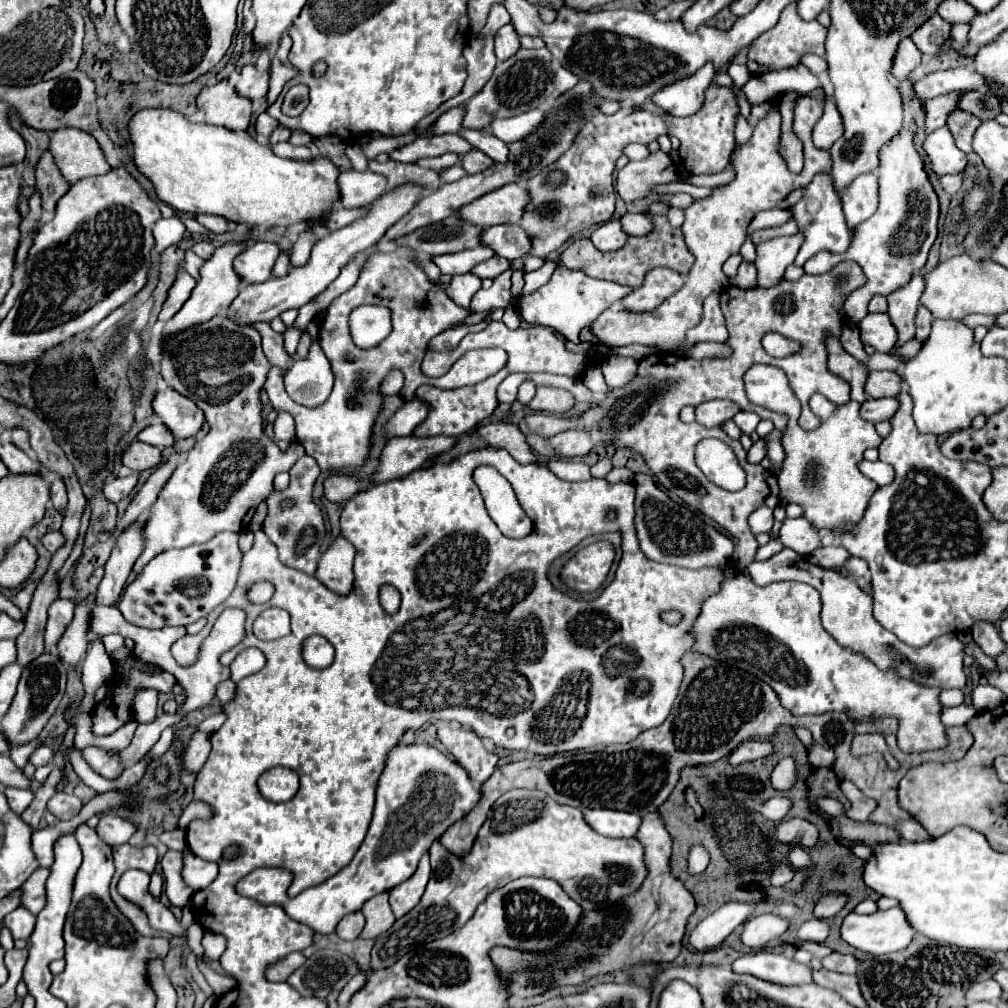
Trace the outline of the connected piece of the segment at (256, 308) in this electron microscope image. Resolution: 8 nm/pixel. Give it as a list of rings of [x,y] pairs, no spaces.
[[[403,185],[397,187],[389,193],[385,193],[383,197],[379,197],[367,217],[337,229],[337,231],[329,231],[325,237],[321,237],[313,249],[311,249],[311,259],[305,267],[299,269],[291,269],[285,277],[269,277],[263,283],[251,283],[245,285],[243,289],[239,289],[239,295],[235,297],[235,301],[229,305],[227,309],[227,319],[235,321],[237,325],[253,325],[253,323],[261,323],[261,321],[273,321],[275,317],[279,317],[283,311],[287,309],[299,309],[305,303],[309,303],[313,297],[317,297],[319,293],[323,293],[329,283],[333,283],[337,279],[337,275],[341,273],[341,269],[363,249],[373,247],[383,233],[399,221],[399,217],[403,217],[405,213],[409,213],[409,209],[417,203],[419,195],[423,193],[423,189],[419,185]]]

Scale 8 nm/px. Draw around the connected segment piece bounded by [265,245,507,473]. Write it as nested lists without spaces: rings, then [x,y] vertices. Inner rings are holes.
[[[399,245],[393,251],[377,251],[367,257],[357,283],[335,297],[327,307],[327,315],[322,320],[319,331],[319,345],[325,357],[331,363],[335,377],[331,397],[317,409],[307,409],[291,401],[283,389],[283,375],[279,369],[271,369],[265,391],[277,411],[287,411],[297,425],[297,441],[305,447],[307,455],[315,457],[321,471],[327,473],[351,473],[365,465],[371,451],[371,429],[383,407],[381,383],[389,371],[397,369],[404,375],[404,387],[412,398],[416,389],[422,385],[439,387],[439,389],[457,389],[465,385],[475,385],[507,365],[507,353],[503,349],[473,349],[467,351],[443,377],[431,378],[421,373],[421,361],[425,345],[439,333],[459,325],[469,317],[465,307],[459,307],[447,293],[431,283],[423,267],[415,261],[411,249]],[[359,305],[383,305],[391,309],[393,331],[385,337],[375,349],[359,349],[351,341],[349,333],[349,313]]]

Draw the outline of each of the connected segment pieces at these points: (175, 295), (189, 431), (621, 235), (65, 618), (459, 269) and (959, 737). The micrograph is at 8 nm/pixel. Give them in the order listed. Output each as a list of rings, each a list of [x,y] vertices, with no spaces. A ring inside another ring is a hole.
[[[181,269],[179,275],[177,275],[177,281],[175,281],[175,283],[171,285],[171,289],[169,289],[167,301],[163,303],[159,321],[169,321],[169,319],[183,307],[183,303],[189,299],[193,287],[195,287],[195,279],[193,279],[185,269]]]
[[[175,389],[159,391],[153,401],[153,409],[177,439],[195,437],[205,425],[203,411]]]
[[[611,219],[607,223],[603,223],[593,235],[591,235],[591,241],[593,245],[599,249],[599,251],[615,251],[615,249],[621,249],[625,243],[627,243],[627,233],[623,231],[621,223]]]
[[[55,599],[49,607],[49,621],[45,629],[45,649],[55,651],[57,639],[63,635],[63,629],[73,619],[73,601],[71,599]]]
[[[475,247],[475,249],[467,249],[467,251],[459,251],[459,253],[449,253],[449,255],[437,255],[431,261],[441,269],[441,273],[447,275],[461,275],[461,273],[469,273],[477,263],[487,261],[495,257],[495,253],[491,253],[491,249],[487,247]]]
[[[951,727],[951,729],[947,729],[947,737],[949,737],[947,747],[951,747],[951,757],[949,757],[949,749],[939,751],[939,757],[941,759],[961,759],[961,757],[965,757],[967,749],[971,747],[971,733],[967,733],[967,727]]]

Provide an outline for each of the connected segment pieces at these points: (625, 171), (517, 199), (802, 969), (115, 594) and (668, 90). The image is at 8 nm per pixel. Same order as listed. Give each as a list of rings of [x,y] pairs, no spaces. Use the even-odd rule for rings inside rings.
[[[657,151],[643,161],[629,161],[617,173],[615,189],[625,203],[631,203],[645,197],[657,197],[659,193],[653,193],[655,185],[675,183],[675,181],[679,181],[679,175],[675,171],[673,161],[669,159],[667,153]]]
[[[511,183],[479,197],[471,205],[465,205],[459,211],[459,217],[479,227],[519,223],[523,217],[523,209],[527,207],[527,201],[527,189],[519,183]]]
[[[761,949],[757,953],[745,953],[733,961],[735,973],[747,973],[775,985],[801,985],[813,983],[811,967],[787,959],[781,953]]]
[[[143,519],[125,529],[105,563],[105,577],[97,587],[95,605],[115,605],[123,593],[127,577],[131,575],[133,561],[143,551]]]
[[[709,63],[709,65],[701,67],[699,73],[691,75],[687,79],[681,79],[673,85],[667,85],[659,93],[655,93],[653,103],[675,117],[687,117],[691,113],[697,113],[703,105],[705,89],[713,81],[713,75],[715,75],[715,69]]]

